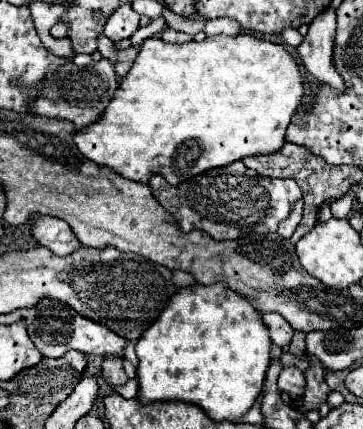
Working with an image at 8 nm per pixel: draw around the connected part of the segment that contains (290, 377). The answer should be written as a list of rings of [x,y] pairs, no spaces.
[[[287,367],[281,371],[277,385],[281,391],[285,391],[293,397],[299,397],[305,393],[305,375],[301,375],[301,371],[295,367]]]

